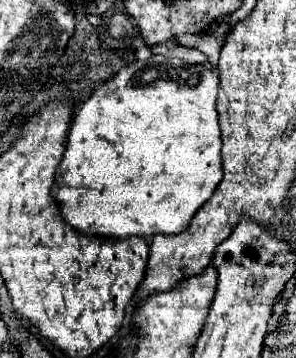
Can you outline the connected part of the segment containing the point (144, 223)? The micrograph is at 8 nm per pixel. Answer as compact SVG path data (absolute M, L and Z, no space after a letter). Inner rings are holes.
M150 56L148 60L140 62L134 60L132 64L122 66L110 80L100 84L92 96L78 108L72 128L68 132L68 142L60 166L56 170L56 184L52 194L60 204L62 218L76 230L86 236L108 236L108 238L126 238L126 236L154 236L154 234L178 234L188 228L196 210L214 194L216 186L222 180L222 140L220 140L220 126L218 126L218 112L216 112L216 96L218 96L218 74L214 70L204 68L202 64L190 64L176 58L166 56Z

